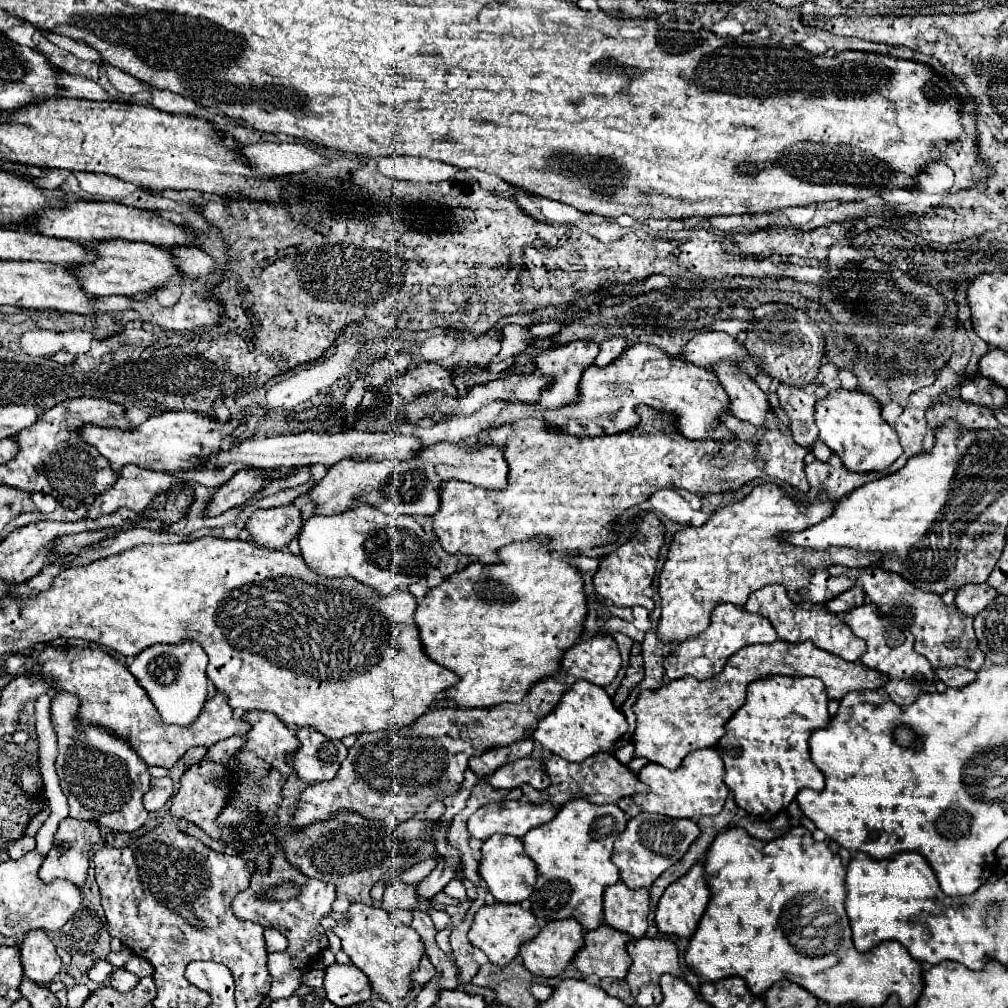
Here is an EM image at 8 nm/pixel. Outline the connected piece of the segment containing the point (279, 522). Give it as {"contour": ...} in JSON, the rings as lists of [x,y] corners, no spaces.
{"contour":[[[295,505],[255,511],[247,521],[247,529],[251,531],[249,539],[263,547],[285,549],[299,535],[301,521],[301,511]]]}

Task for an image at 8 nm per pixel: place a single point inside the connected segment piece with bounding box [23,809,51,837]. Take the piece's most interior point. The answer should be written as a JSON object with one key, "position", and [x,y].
{"position":[33,826]}

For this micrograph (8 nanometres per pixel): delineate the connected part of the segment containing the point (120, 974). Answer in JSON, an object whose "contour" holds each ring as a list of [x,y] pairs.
{"contour":[[[115,969],[115,971],[111,973],[111,987],[115,987],[115,989],[121,991],[121,993],[131,991],[137,983],[139,983],[139,977],[133,975],[133,973],[127,973],[127,971],[123,971],[123,969]]]}

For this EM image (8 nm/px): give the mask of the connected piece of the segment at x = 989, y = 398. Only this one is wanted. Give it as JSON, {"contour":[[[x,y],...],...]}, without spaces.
{"contour":[[[979,373],[963,375],[959,393],[961,393],[961,399],[965,399],[969,403],[985,405],[989,409],[1007,407],[1007,395],[1005,395],[1003,387],[999,387],[995,381],[983,377]]]}

